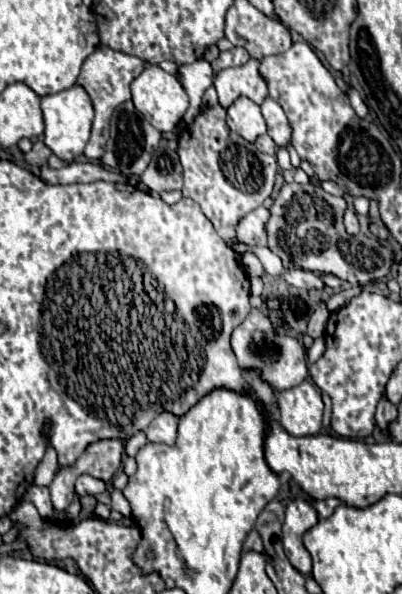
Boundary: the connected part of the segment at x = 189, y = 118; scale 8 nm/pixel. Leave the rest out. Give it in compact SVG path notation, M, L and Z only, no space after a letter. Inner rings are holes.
M197 59L191 65L181 65L179 75L181 75L181 83L183 83L185 91L189 93L189 101L191 101L183 119L185 119L185 123L193 123L193 119L197 117L197 113L201 109L203 91L213 85L213 69L205 59Z

